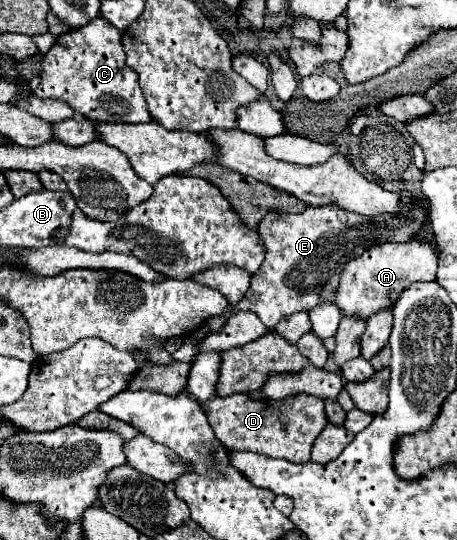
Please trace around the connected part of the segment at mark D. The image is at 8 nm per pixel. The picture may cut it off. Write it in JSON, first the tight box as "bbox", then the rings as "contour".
{"bbox":[203,393,329,463],"contour":[[[235,393],[229,397],[215,397],[203,407],[215,437],[231,451],[251,451],[267,457],[287,459],[291,463],[307,463],[311,457],[313,441],[329,423],[325,417],[325,403],[311,395],[295,397],[295,413],[285,413],[279,409],[279,401],[251,399],[245,393]]]}

